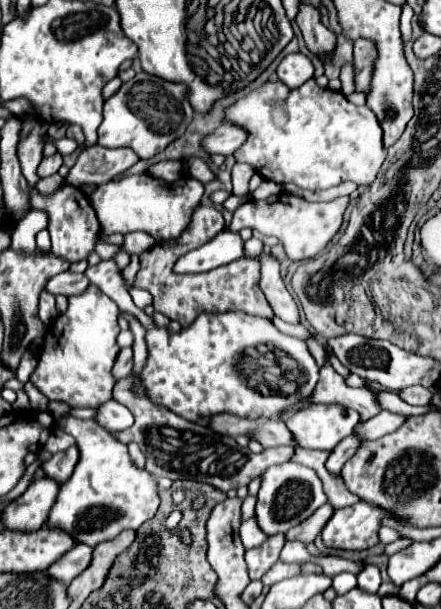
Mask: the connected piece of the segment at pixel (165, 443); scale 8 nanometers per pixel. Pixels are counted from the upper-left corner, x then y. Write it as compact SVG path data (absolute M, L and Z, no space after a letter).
M125 377L116 382L113 399L125 404L129 411L135 413L135 423L129 429L115 431L111 435L117 441L123 441L125 445L133 441L141 445L139 449L147 459L145 469L153 477L169 477L171 481L177 481L177 479L203 481L227 493L229 489L239 489L249 485L255 477L261 477L267 471L267 467L289 461L289 457L295 451L289 445L285 447L279 445L279 447L263 449L261 453L251 453L247 447L239 447L233 437L219 435L209 427L197 425L193 421L179 417L177 413L171 413L171 409L163 409L163 405L151 405L151 401L135 397L131 393L131 377Z

